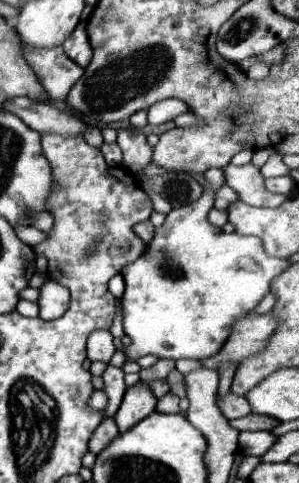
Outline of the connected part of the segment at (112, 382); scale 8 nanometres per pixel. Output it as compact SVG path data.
M107 364L107 368L102 375L105 384L104 391L108 396L108 405L104 409L104 419L110 419L116 415L119 405L121 404L123 395L127 389L124 382L124 372L122 368L117 368L111 364Z

